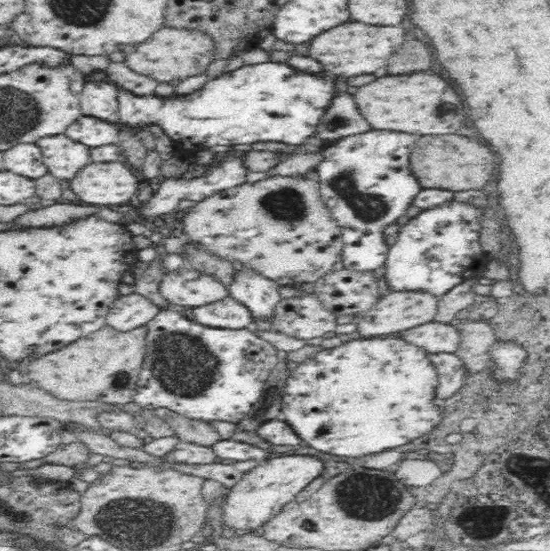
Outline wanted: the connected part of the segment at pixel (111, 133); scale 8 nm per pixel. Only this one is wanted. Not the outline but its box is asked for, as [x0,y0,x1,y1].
[64,116,119,148]

